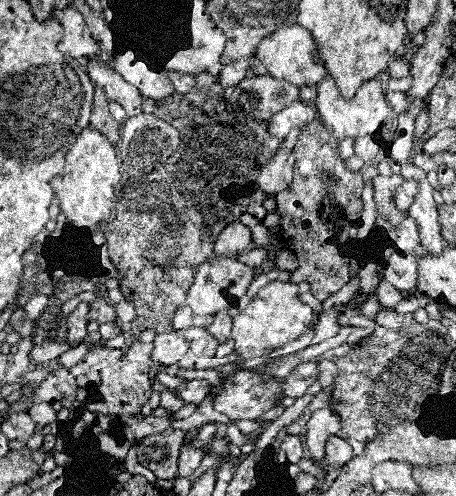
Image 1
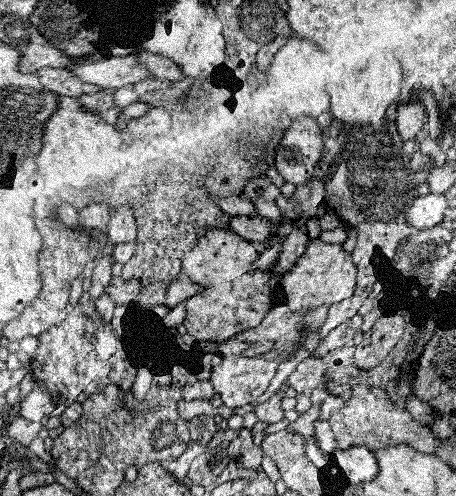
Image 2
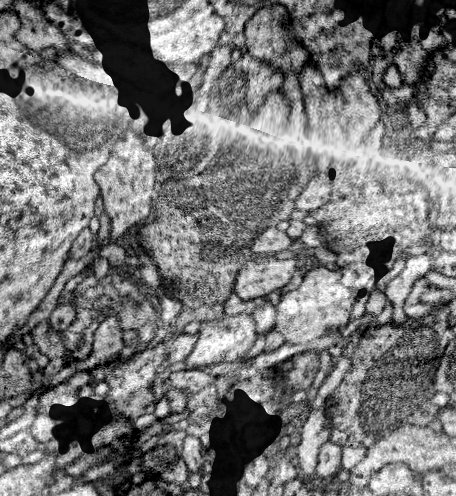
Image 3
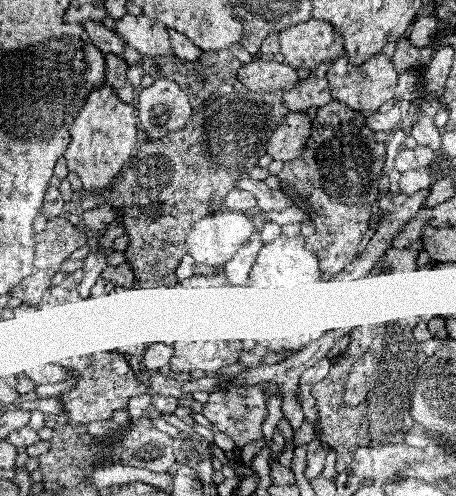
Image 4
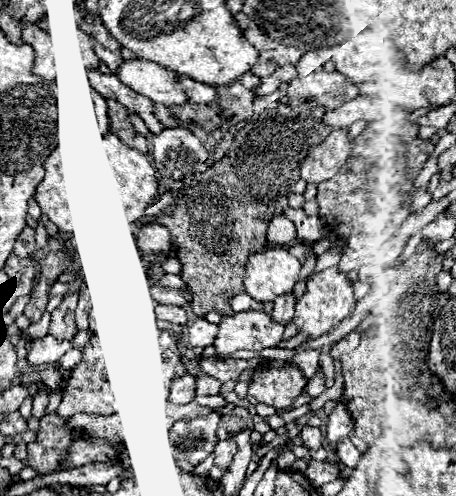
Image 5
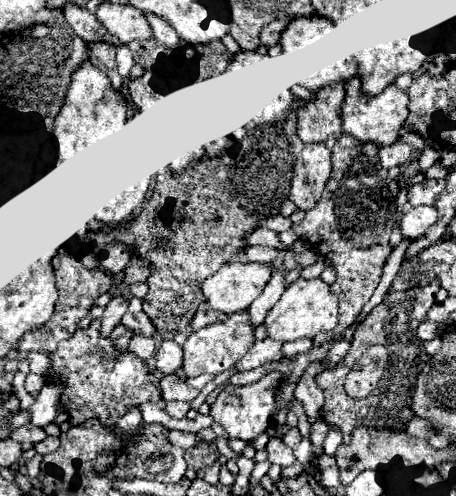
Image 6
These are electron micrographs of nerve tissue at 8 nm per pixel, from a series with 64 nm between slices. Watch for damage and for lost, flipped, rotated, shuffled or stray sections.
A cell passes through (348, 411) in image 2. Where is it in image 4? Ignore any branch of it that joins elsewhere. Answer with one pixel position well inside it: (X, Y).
(379, 465)

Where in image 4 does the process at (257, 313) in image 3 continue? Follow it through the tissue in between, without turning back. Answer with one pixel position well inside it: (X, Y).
(237, 269)

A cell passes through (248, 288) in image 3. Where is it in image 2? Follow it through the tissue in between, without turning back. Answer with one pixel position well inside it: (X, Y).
(224, 258)

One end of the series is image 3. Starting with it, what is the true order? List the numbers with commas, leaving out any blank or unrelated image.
3, 1, 5, 4, 6, 2

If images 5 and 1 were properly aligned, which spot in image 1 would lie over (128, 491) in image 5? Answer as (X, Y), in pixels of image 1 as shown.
(136, 486)

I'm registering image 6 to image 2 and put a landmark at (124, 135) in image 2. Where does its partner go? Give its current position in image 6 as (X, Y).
(130, 97)

